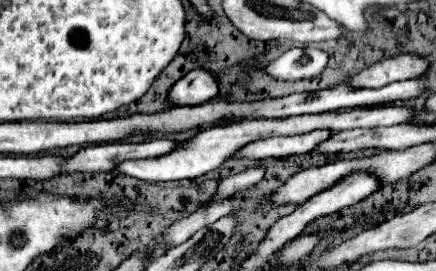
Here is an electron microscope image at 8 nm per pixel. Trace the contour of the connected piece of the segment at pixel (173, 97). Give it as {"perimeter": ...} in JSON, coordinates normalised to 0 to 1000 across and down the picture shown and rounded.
{"perimeter":[[[445,255],[436,269],[427,269],[394,328],[390,328],[390,351],[385,365],[399,380],[399,387],[459,387],[468,373],[482,373],[500,351],[500,299],[491,299],[491,269],[486,262],[472,262],[472,255]]]}

